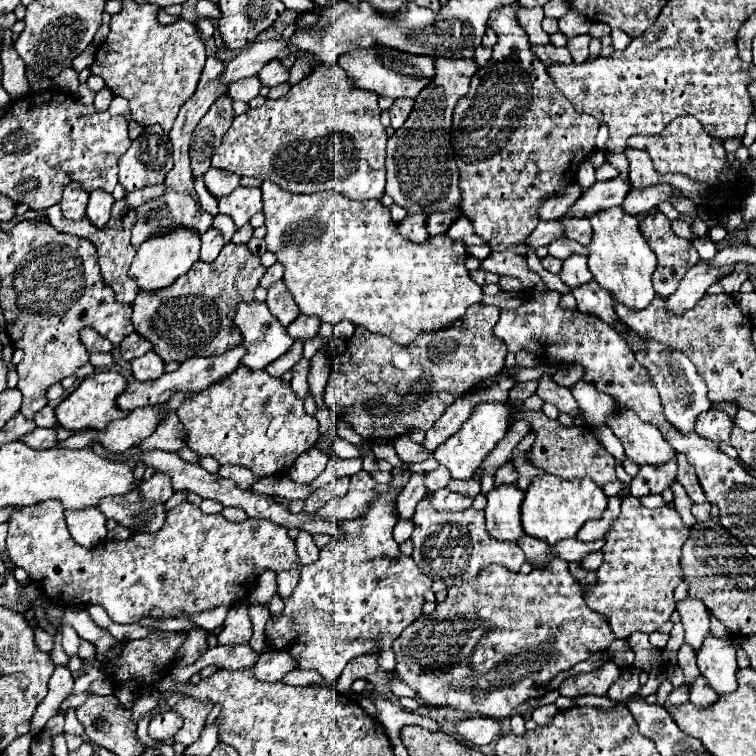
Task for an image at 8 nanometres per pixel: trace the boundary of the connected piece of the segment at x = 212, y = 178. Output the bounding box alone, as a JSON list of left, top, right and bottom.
[204,168,240,198]

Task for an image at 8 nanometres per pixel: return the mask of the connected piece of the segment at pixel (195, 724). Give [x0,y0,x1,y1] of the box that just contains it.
[174,696,214,746]

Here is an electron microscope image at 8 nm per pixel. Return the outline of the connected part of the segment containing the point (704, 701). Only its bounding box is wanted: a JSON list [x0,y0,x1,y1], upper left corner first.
[690,676,718,708]

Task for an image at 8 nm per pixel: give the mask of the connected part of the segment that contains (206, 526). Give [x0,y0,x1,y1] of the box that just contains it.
[6,500,300,624]

